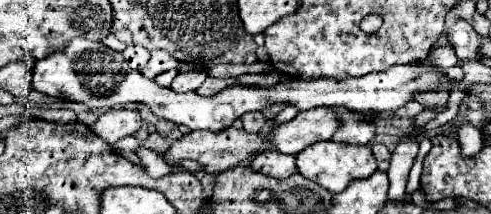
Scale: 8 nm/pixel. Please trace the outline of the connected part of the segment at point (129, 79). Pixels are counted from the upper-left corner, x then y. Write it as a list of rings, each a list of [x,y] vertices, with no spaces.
[[[72,39],[62,51],[54,51],[52,55],[36,61],[32,65],[32,81],[36,91],[52,97],[64,97],[74,103],[90,105],[92,109],[112,109],[126,103],[144,103],[150,105],[150,111],[166,121],[176,125],[188,125],[190,129],[210,129],[220,131],[232,125],[234,119],[242,117],[248,111],[264,111],[264,107],[272,105],[294,105],[296,109],[314,109],[314,107],[346,107],[350,111],[394,111],[404,103],[412,101],[416,91],[428,91],[430,87],[444,83],[444,71],[420,71],[416,65],[394,65],[384,73],[372,73],[364,77],[350,79],[294,79],[280,81],[272,87],[258,85],[230,85],[210,97],[200,97],[198,93],[176,93],[172,89],[164,89],[156,85],[152,79],[146,79],[142,73],[130,69],[122,57],[122,53],[104,47],[104,43],[88,41],[88,39]]]

